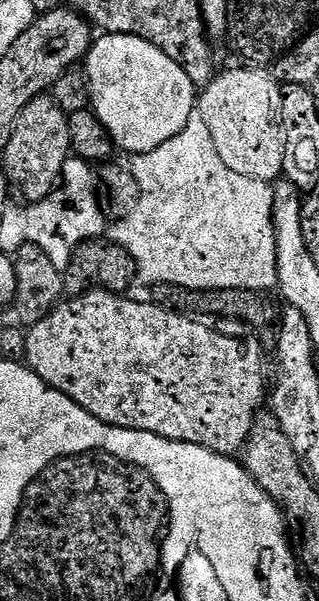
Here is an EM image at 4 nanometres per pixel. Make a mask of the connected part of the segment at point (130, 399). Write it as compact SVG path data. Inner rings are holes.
M95 289L92 293L82 293L79 297L73 297L64 300L62 303L55 306L49 316L41 319L37 324L30 326L27 332L27 358L25 364L28 369L32 369L40 377L47 386L51 389L59 389L66 397L73 399L73 403L80 405L85 411L89 411L89 415L93 415L98 421L105 422L106 425L116 425L122 429L136 429L137 431L145 431L152 433L158 437L164 437L170 441L180 441L181 443L189 443L190 445L204 445L209 451L214 453L221 453L224 455L235 455L243 448L246 443L247 437L251 433L251 422L255 420L257 414L264 408L265 405L265 389L263 393L263 353L259 350L259 345L255 341L242 341L239 337L226 337L223 333L218 333L215 329L210 329L207 325L202 325L199 321L194 321L191 317L182 317L179 313L170 313L167 309L162 309L159 305L146 305L143 301L126 301L128 298L123 295L116 295L114 293L107 293L104 289Z

